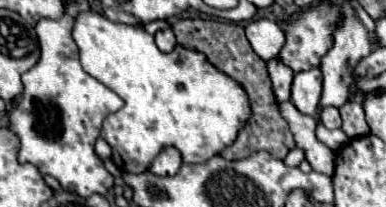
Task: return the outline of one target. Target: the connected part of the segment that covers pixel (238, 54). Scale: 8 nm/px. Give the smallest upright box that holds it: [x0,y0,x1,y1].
[172,18,296,160]

